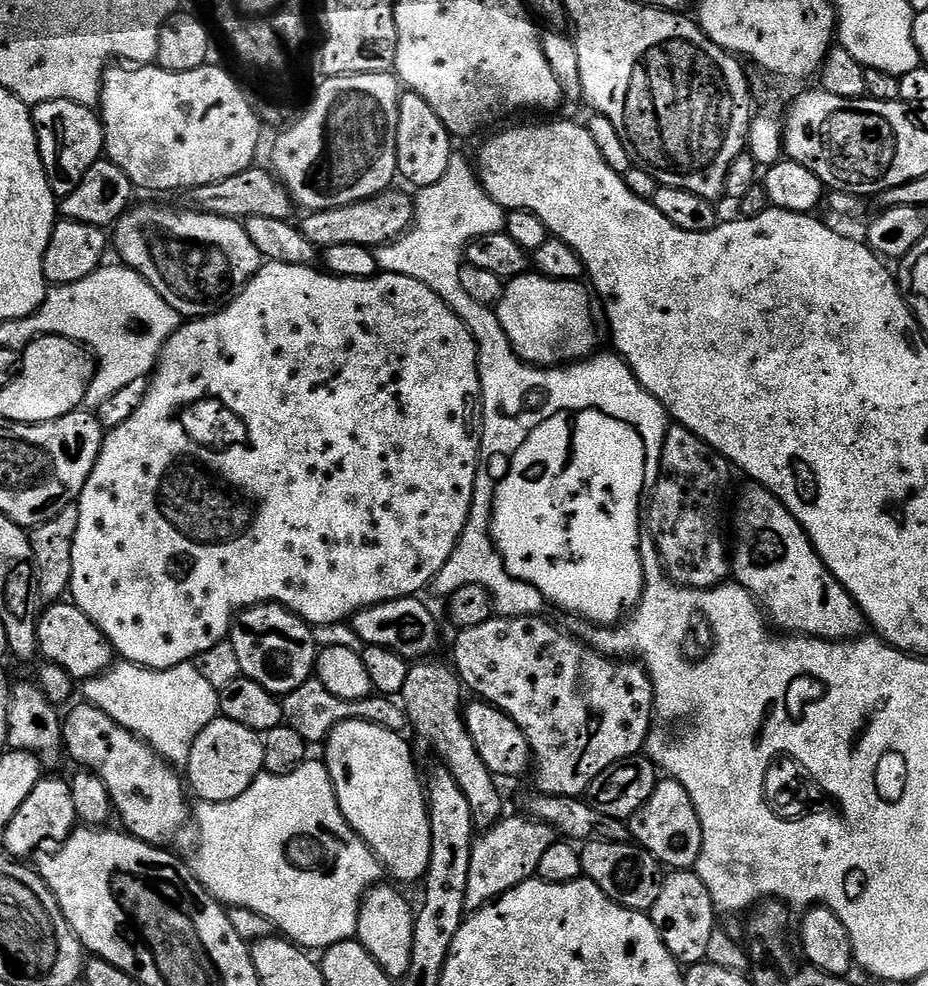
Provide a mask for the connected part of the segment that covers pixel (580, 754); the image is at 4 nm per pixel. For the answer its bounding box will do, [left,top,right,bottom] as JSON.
[452,616,656,797]

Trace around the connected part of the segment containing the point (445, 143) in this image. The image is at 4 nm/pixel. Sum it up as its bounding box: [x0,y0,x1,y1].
[396,90,454,190]

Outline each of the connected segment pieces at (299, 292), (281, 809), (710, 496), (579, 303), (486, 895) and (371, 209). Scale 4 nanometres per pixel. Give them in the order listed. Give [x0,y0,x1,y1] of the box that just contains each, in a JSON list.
[[70,262,482,669],[190,758,382,950],[646,423,730,590],[494,274,596,368],[463,817,556,914],[299,190,416,250]]

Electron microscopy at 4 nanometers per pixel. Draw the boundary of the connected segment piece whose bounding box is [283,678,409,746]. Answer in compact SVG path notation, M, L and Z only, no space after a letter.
M315 678L306 681L298 691L288 693L283 701L283 706L284 723L296 727L298 734L302 734L302 738L312 746L327 740L328 731L335 724L340 724L344 720L365 720L391 732L399 733L403 733L409 727L408 715L405 714L399 703L379 694L373 695L367 700L334 698L326 690L326 686L322 686L322 682L318 682Z

